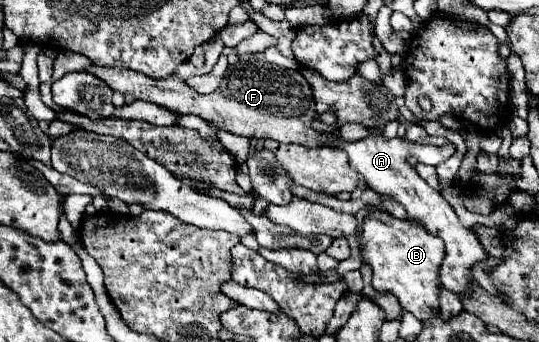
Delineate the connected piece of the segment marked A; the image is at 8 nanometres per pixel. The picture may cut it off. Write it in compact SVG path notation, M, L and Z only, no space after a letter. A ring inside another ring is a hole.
M370 135L370 137L366 137L366 141L358 141L358 143L338 141L338 147L348 153L350 167L366 177L366 183L370 189L374 189L376 193L390 195L396 201L400 201L406 207L406 217L410 221L418 223L430 235L436 235L446 243L446 259L440 267L442 287L456 293L456 295L470 297L470 283L474 281L472 267L476 263L484 261L488 255L486 255L484 247L480 245L478 237L460 223L454 209L442 199L441 193L429 187L416 173L416 169L406 163L408 155L416 155L416 159L422 163L442 163L456 152L455 146L451 143L442 146L418 145L418 143L404 141L400 137L384 139L382 135L378 135L378 137Z

